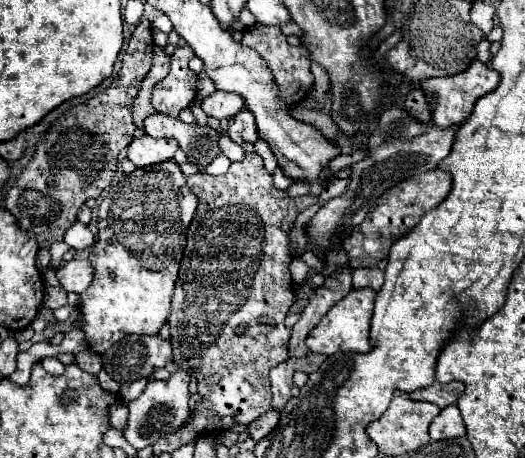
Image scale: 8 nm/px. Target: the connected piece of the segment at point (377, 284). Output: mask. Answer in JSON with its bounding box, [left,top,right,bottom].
[352,267,384,291]

